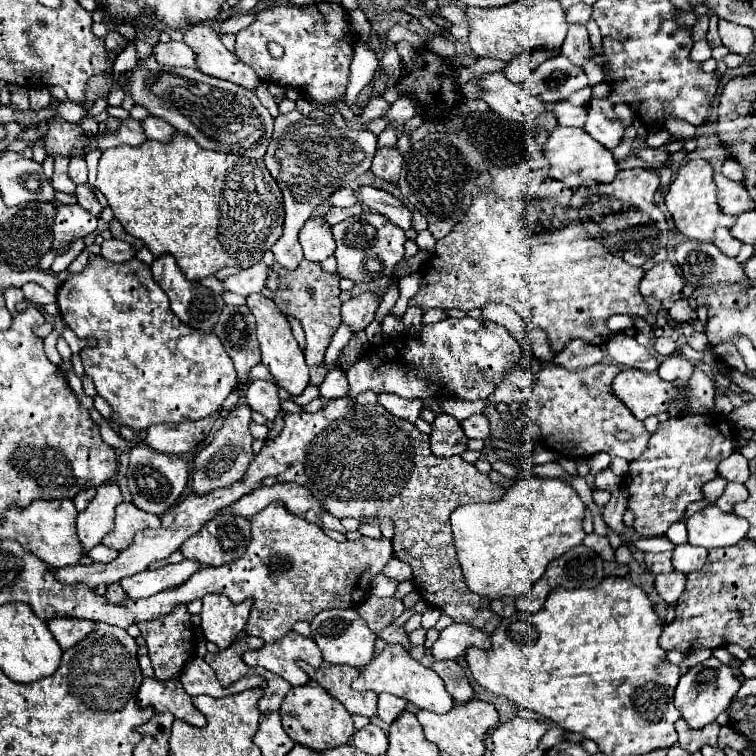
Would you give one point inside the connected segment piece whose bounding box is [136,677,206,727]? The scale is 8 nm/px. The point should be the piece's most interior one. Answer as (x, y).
(170, 696)

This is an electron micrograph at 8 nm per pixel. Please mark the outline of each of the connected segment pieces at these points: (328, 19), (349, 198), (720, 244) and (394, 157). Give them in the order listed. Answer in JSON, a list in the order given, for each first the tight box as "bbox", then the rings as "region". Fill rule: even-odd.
[{"bbox":[234,1,358,103],"region":[[[324,1],[324,15],[318,5],[276,5],[258,11],[256,19],[236,35],[234,55],[246,65],[250,65],[256,75],[266,83],[294,87],[300,91],[300,95],[310,95],[312,101],[330,103],[342,99],[346,93],[348,67],[354,55],[356,41],[358,37],[352,31],[348,23],[348,13],[342,9],[342,5]],[[270,41],[282,45],[282,59],[274,59],[268,53]]]},{"bbox":[322,189,358,207],"region":[[[340,189],[322,201],[322,205],[332,205],[332,207],[350,207],[354,203],[358,203],[358,197],[356,191],[352,189]]]},{"bbox":[714,227,742,257],"region":[[[722,227],[716,229],[714,245],[716,245],[724,255],[728,255],[728,257],[736,257],[738,251],[740,251],[740,247],[742,247],[742,243],[736,241],[736,239],[730,235],[730,231],[728,231],[728,229],[722,229]]]},{"bbox":[370,147,402,183],"region":[[[386,147],[376,151],[370,171],[382,181],[396,183],[400,177],[400,165],[402,165],[402,155],[394,147]]]}]

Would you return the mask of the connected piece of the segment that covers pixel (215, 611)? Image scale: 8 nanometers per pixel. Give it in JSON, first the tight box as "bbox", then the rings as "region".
{"bbox":[202,595,252,649],"region":[[[226,595],[202,597],[202,631],[204,637],[220,649],[228,649],[236,635],[244,629],[252,609],[252,599],[234,605]]]}

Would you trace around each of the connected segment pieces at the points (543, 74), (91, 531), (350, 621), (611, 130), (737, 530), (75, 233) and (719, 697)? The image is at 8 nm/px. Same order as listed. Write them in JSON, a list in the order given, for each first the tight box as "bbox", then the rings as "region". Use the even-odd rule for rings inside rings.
[{"bbox":[524,55,586,103],"region":[[[556,55],[552,59],[546,59],[536,67],[536,71],[532,71],[528,81],[524,83],[524,89],[534,97],[540,97],[544,103],[556,103],[566,101],[574,91],[586,85],[586,75],[576,73],[576,67],[564,55]]]},{"bbox":[78,483,122,551],"region":[[[104,483],[96,489],[96,497],[90,505],[78,513],[78,535],[84,551],[102,543],[104,535],[112,531],[114,507],[122,503],[122,493],[116,483]]]},{"bbox":[312,609,376,667],"region":[[[328,609],[324,613],[318,613],[312,623],[312,633],[314,633],[314,641],[318,643],[324,661],[332,663],[332,665],[350,665],[350,667],[366,667],[372,657],[374,657],[374,641],[376,641],[376,633],[372,633],[368,629],[368,625],[364,625],[364,619],[356,613],[356,609]]]},{"bbox":[584,99,624,149],"region":[[[592,99],[588,103],[588,121],[584,131],[600,141],[606,149],[618,147],[624,139],[624,125],[608,99]]]},{"bbox":[686,505,748,549],"region":[[[708,505],[686,521],[688,543],[706,549],[736,545],[748,533],[748,521],[734,513],[724,513],[716,505]]]},{"bbox":[52,205,96,249],"region":[[[58,205],[52,225],[52,249],[62,249],[96,231],[96,217],[80,205]]]},{"bbox":[674,657,742,729],"region":[[[710,657],[704,663],[688,669],[680,677],[680,683],[678,683],[676,693],[674,693],[674,705],[692,729],[702,729],[708,723],[716,721],[716,717],[730,707],[730,701],[738,693],[740,685],[742,685],[740,679],[734,677],[734,673],[730,671],[728,665],[720,663],[716,657]]]}]

